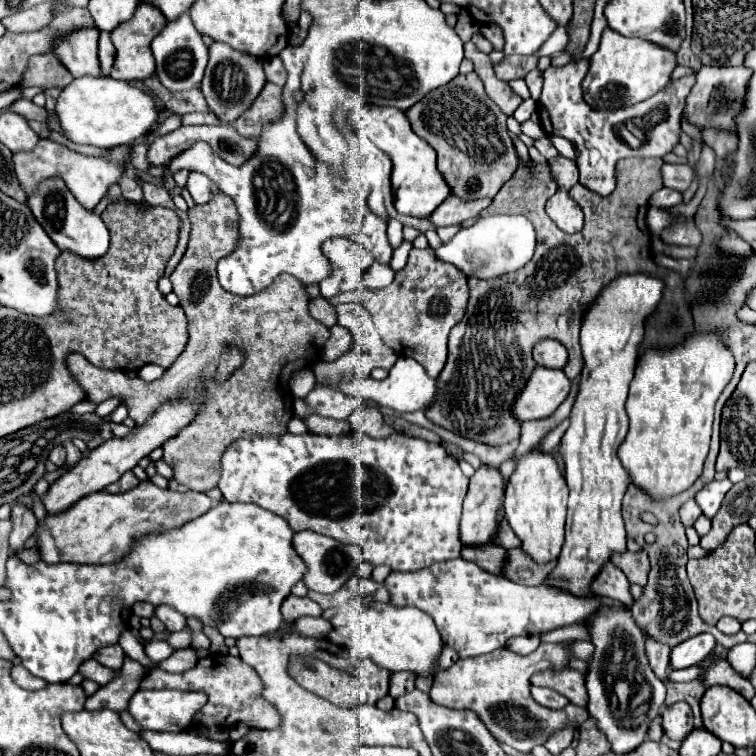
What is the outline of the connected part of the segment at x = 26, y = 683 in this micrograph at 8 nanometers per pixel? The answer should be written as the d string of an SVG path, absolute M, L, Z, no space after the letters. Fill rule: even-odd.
M14 666L14 668L12 668L12 680L14 680L20 688L24 688L24 690L40 690L40 688L46 686L44 680L32 676L24 666Z

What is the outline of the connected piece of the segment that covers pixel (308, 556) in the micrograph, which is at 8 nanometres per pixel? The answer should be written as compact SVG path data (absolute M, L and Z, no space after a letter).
M310 530L294 534L292 546L306 564L306 574L302 576L302 582L314 592L326 592L326 594L336 592L356 574L358 564L362 564L362 550L358 546L340 544L328 536L322 536L322 534L310 532Z

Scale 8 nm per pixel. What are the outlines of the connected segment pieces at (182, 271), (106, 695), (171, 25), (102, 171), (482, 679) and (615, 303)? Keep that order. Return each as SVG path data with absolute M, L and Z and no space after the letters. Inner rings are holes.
M216 192L208 204L188 210L188 218L192 222L188 248L170 276L174 294L180 298L180 306L188 318L190 340L184 354L162 374L162 378L148 384L138 376L126 376L121 370L96 368L82 354L68 354L66 366L70 376L82 386L86 400L98 404L114 396L120 398L128 408L128 416L138 426L144 424L162 402L176 398L178 394L192 396L194 392L194 396L202 396L204 406L198 418L176 436L176 442L166 442L162 448L164 462L174 468L174 478L190 490L206 492L220 480L220 458L228 444L234 444L242 436L282 436L286 432L294 402L288 392L288 378L294 370L312 366L322 356L322 346L330 338L330 328L308 314L304 286L286 274L278 276L274 284L256 296L232 296L220 288L216 264L238 244L238 212L230 196ZM228 342L242 346L246 360L236 374L214 390L212 380L208 378L212 378L214 364ZM250 370L254 370L256 376L250 384L244 384L240 378Z
M126 658L120 676L114 678L108 686L102 686L94 696L88 696L86 708L88 710L110 708L110 710L116 710L116 712L126 710L130 698L140 688L140 680L144 676L146 676L146 668L142 664Z
M184 14L172 22L168 22L160 36L152 40L152 52L156 58L156 76L158 80L172 92L176 90L190 90L200 86L204 68L208 64L208 48L202 42L202 34L194 28L190 14Z
M40 140L32 152L14 154L14 170L16 170L20 186L26 190L26 194L34 192L34 188L38 186L40 180L50 178L50 176L60 176L68 184L74 198L84 208L94 208L106 196L108 186L114 184L124 174L122 166L128 166L128 160L130 160L130 148L124 148L124 146L112 148L110 160L106 160L106 158L92 158L92 156L78 154L78 152L70 150L68 146L58 144L54 140Z
M540 644L528 656L518 656L514 652L508 652L506 648L482 656L472 656L468 660L458 660L448 670L442 670L434 680L430 698L434 704L440 706L468 708L476 712L488 732L498 742L528 754L534 746L544 746L548 736L554 734L554 730L566 726L580 728L580 724L589 717L584 707L568 703L561 710L550 710L542 707L531 696L530 676L538 670L560 668L564 662L568 662L568 652L562 644Z
M620 276L600 294L582 320L580 344L584 368L580 392L570 414L570 428L560 442L570 490L566 540L558 564L546 580L548 586L574 596L596 596L590 590L590 584L600 568L614 552L626 552L620 504L630 478L618 460L616 450L628 432L624 402L634 376L638 346L644 336L644 318L656 308L662 298L662 288L664 284L650 276Z

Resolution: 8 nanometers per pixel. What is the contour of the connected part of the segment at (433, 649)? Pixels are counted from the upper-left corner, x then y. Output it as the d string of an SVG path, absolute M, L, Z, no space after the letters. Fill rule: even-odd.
M376 602L366 610L348 616L348 626L352 630L352 644L362 646L372 662L388 672L410 672L416 678L434 678L438 668L438 656L444 648L440 632L426 612L418 608L396 608L392 604Z

